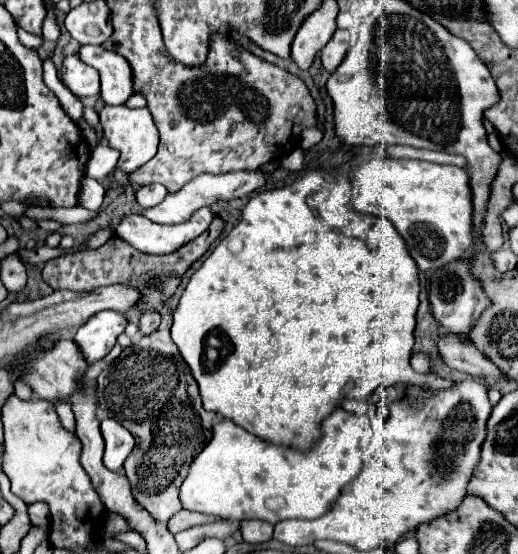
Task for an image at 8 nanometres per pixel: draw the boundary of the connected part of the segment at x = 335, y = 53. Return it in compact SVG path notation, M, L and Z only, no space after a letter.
M337 30L333 34L333 38L327 42L327 46L321 50L323 68L333 72L341 64L341 60L345 58L347 48L349 48L349 32L347 30Z

